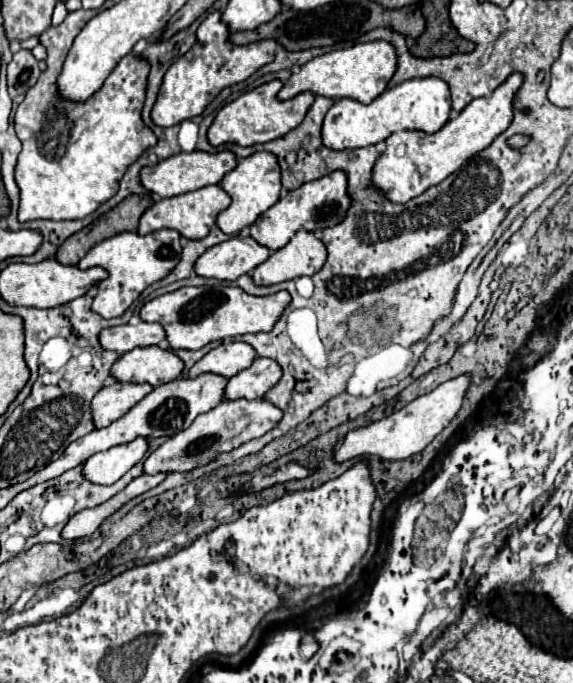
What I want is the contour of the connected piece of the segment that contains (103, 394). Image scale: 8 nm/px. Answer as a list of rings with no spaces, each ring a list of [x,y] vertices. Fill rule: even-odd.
[[[108,382],[94,398],[92,398],[92,422],[94,428],[110,426],[116,418],[122,418],[136,402],[140,402],[146,394],[152,392],[148,384],[122,384]]]

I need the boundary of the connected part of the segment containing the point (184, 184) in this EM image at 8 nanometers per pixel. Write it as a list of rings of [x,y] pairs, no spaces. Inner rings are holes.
[[[228,150],[218,152],[218,154],[208,154],[208,152],[180,152],[172,158],[166,158],[162,162],[158,162],[156,166],[146,166],[140,170],[140,184],[150,192],[156,194],[160,198],[170,198],[170,196],[178,196],[184,192],[192,192],[210,184],[218,184],[230,170],[234,170],[236,166],[236,156]]]

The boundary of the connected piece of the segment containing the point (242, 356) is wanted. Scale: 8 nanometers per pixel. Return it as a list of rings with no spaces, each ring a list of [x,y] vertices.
[[[222,342],[218,348],[210,350],[202,360],[198,360],[190,372],[188,378],[196,378],[200,374],[212,372],[224,378],[232,378],[234,374],[246,370],[256,358],[256,352],[252,346],[244,342]]]

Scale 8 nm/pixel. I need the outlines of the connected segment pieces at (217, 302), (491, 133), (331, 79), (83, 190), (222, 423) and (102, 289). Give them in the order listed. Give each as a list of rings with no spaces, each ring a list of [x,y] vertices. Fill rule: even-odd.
[[[184,286],[176,292],[158,296],[146,302],[140,310],[140,318],[144,322],[158,322],[166,332],[166,340],[172,350],[200,350],[202,346],[222,340],[234,338],[248,332],[268,332],[276,324],[276,318],[290,304],[288,292],[276,292],[270,296],[250,296],[244,294],[238,286]]]
[[[512,74],[490,96],[472,100],[456,118],[448,120],[444,128],[434,134],[424,134],[422,130],[400,130],[392,134],[386,140],[386,150],[372,166],[372,186],[376,190],[380,188],[386,200],[406,204],[428,188],[440,184],[446,176],[456,172],[468,158],[490,146],[492,140],[510,126],[514,114],[512,100],[518,88],[522,86],[522,80],[522,74]]]
[[[366,42],[356,44],[346,50],[334,50],[324,56],[312,58],[304,66],[292,72],[292,76],[284,82],[282,90],[278,92],[278,100],[290,100],[300,92],[312,92],[316,96],[326,98],[352,98],[362,104],[370,104],[376,96],[380,96],[392,74],[396,72],[396,52],[388,42]]]
[[[76,10],[68,12],[66,20],[58,26],[48,28],[40,36],[40,44],[46,48],[48,68],[40,74],[38,82],[26,92],[24,100],[20,102],[16,114],[14,114],[14,128],[16,136],[22,142],[22,152],[18,156],[16,164],[16,184],[20,188],[20,206],[18,206],[18,220],[82,220],[88,214],[92,214],[100,204],[110,200],[118,192],[118,182],[124,176],[126,168],[140,158],[144,150],[150,146],[156,146],[156,136],[152,130],[142,122],[140,112],[144,106],[144,86],[148,78],[148,62],[142,58],[128,54],[120,60],[120,64],[112,70],[112,74],[106,78],[104,86],[90,96],[86,102],[68,102],[58,96],[56,92],[56,78],[62,70],[62,64],[66,60],[66,54],[74,42],[74,38],[80,34],[84,24],[94,18],[96,10]]]
[[[224,400],[216,408],[206,414],[200,414],[190,428],[178,432],[176,436],[168,438],[162,446],[158,446],[144,462],[144,474],[158,474],[158,472],[188,472],[192,468],[204,466],[212,462],[216,456],[242,446],[254,438],[264,436],[280,422],[280,410],[270,402],[258,400]]]
[[[158,230],[146,236],[140,236],[138,232],[124,232],[90,248],[90,252],[78,262],[78,268],[88,270],[100,266],[108,272],[108,278],[98,284],[92,312],[106,320],[122,316],[146,286],[162,280],[176,266],[176,262],[180,262],[180,250],[180,234],[176,230]]]

